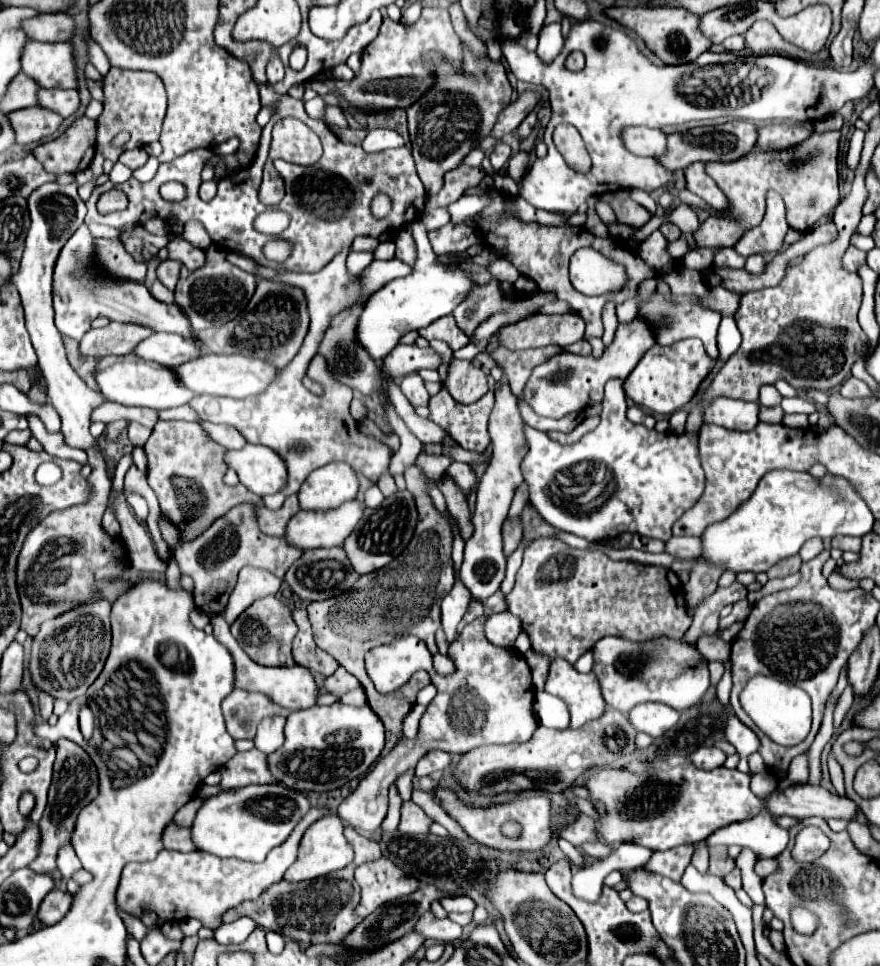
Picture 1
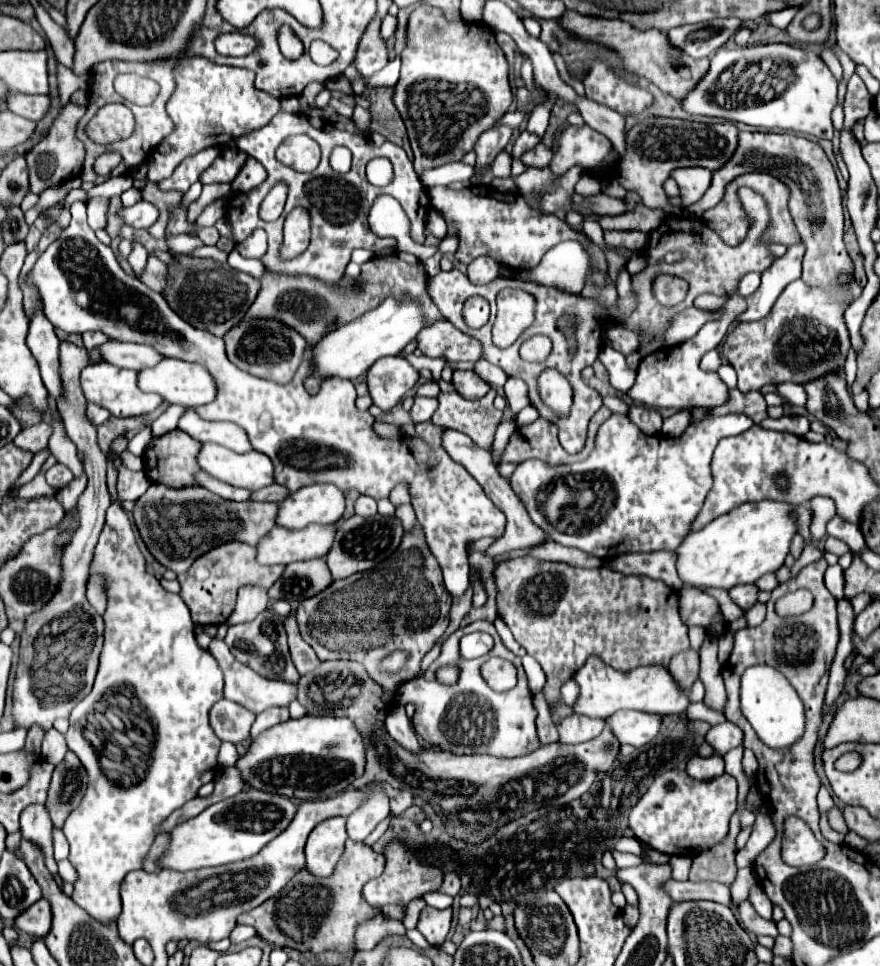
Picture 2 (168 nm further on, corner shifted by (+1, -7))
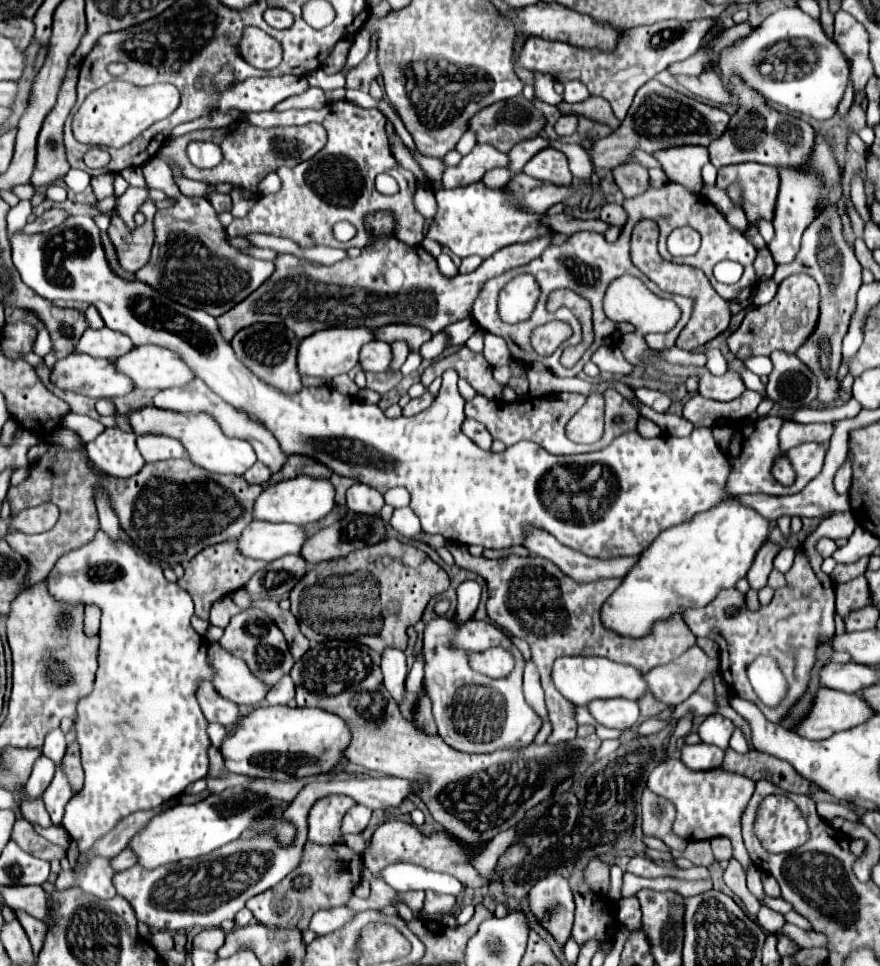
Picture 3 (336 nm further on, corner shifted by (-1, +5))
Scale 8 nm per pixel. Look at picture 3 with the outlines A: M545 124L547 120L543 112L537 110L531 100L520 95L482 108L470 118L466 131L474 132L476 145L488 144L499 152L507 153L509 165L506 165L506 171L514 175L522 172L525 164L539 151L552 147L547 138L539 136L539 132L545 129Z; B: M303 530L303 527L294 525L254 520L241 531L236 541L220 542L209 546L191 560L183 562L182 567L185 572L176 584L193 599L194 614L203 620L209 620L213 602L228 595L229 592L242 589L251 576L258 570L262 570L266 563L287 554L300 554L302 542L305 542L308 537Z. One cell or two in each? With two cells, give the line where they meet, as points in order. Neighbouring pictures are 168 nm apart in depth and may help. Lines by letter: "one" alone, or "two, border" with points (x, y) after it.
A: two, border (538, 136), (519, 141), (506, 152)
B: two, border (236, 541), (236, 549), (243, 556), (262, 560), (265, 563)

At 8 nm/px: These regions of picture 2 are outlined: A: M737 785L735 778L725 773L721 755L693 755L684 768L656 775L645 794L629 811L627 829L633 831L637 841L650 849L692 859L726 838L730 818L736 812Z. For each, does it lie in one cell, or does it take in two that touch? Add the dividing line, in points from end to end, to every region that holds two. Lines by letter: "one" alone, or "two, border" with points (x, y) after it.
A: two, border (684, 767), (694, 779), (711, 779), (724, 773)

